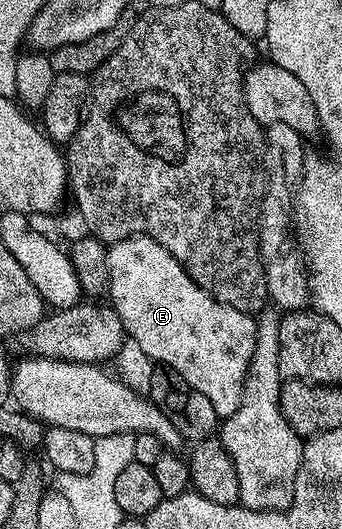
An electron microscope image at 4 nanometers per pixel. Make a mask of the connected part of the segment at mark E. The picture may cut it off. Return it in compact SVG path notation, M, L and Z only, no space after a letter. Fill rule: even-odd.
M130 235L127 239L122 239L107 247L107 264L109 265L109 292L110 306L114 307L115 312L121 317L123 322L123 330L137 345L141 345L141 349L145 349L145 353L156 364L172 367L177 369L177 373L181 373L181 377L185 377L185 381L189 381L189 385L193 385L193 389L197 389L197 393L201 393L213 405L213 409L221 417L233 414L237 409L237 405L241 403L243 396L243 386L247 380L247 369L249 361L253 355L255 348L255 319L248 312L238 311L224 303L218 303L212 295L207 291L202 291L190 277L187 276L187 270L181 266L175 258L169 253L169 249L165 249L157 241L153 241L147 235Z

